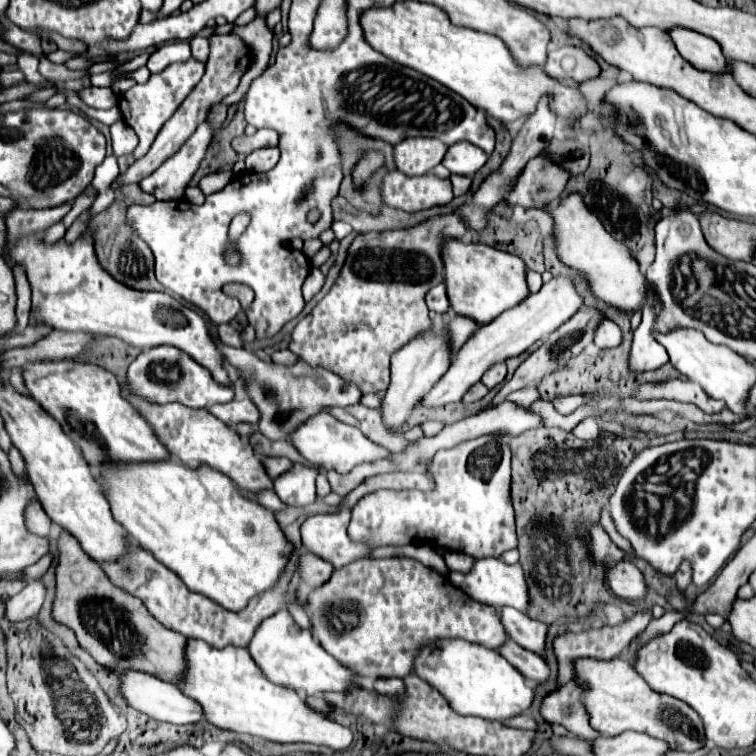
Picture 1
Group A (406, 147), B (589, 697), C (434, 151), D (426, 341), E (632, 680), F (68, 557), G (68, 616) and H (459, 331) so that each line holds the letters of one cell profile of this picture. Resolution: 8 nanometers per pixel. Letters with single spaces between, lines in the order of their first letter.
A C
B E
D
F G
H

